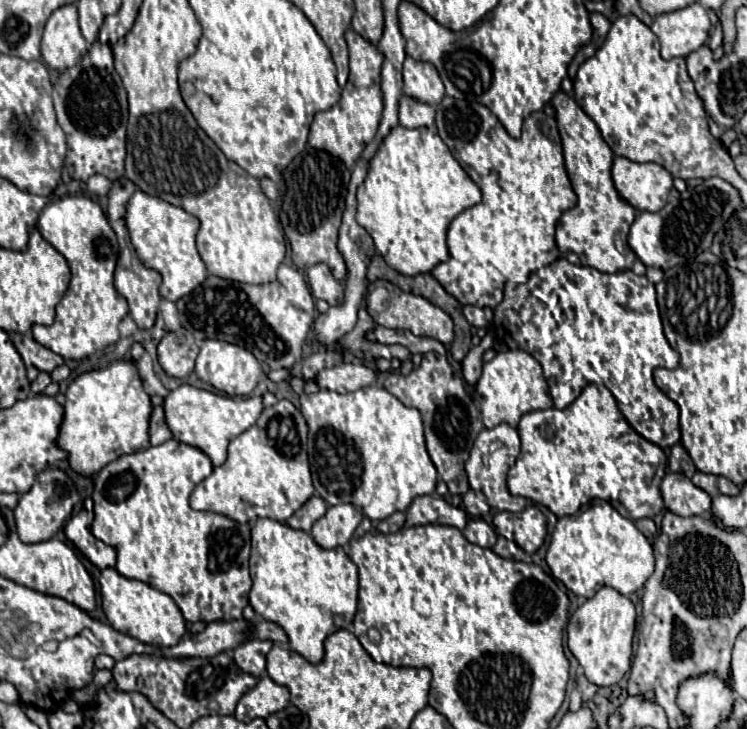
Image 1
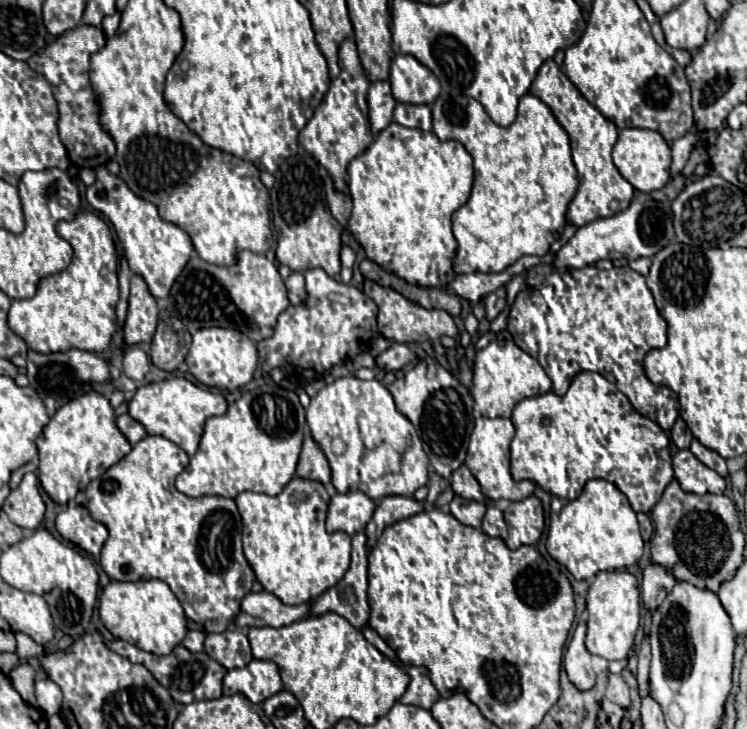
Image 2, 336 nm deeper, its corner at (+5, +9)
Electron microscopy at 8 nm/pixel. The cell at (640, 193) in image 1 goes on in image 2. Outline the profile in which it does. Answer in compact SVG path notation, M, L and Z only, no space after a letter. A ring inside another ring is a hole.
M646 128L620 130L612 158L614 158L614 164L620 170L620 174L640 192L648 194L652 190L660 190L670 180L671 148L662 138L662 134L656 130L646 130Z

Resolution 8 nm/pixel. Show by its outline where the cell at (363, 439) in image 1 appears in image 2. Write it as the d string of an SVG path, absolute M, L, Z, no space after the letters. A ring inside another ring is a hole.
M354 376L338 378L326 388L322 388L310 402L306 410L306 420L310 426L312 438L320 444L324 450L330 468L332 468L332 484L338 492L364 492L372 500L382 500L390 494L398 496L412 496L418 488L426 486L428 482L428 456L422 450L422 442L416 434L416 428L402 416L392 400L392 394L388 388L378 380L358 380ZM334 438L340 438L344 442L344 452L336 456L330 450L330 442Z

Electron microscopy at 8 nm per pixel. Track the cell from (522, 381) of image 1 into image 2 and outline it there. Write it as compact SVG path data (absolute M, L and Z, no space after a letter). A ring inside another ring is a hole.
M492 340L486 348L482 348L476 354L474 360L474 384L472 384L472 396L476 402L476 408L482 416L496 418L504 416L510 418L516 402L522 398L546 394L552 390L552 382L546 376L544 368L538 364L536 358L520 350L514 340Z

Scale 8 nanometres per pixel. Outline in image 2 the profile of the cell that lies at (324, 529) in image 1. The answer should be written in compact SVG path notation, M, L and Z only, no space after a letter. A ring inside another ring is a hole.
M348 492L348 494L334 494L328 508L326 530L328 532L346 532L356 534L362 532L364 526L370 522L374 514L374 500L370 500L364 492Z

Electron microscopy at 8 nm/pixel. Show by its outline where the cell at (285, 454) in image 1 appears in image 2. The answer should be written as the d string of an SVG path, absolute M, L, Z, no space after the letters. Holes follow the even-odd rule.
M262 386L244 392L222 416L206 418L198 452L176 478L176 488L186 496L218 494L236 498L244 490L276 496L296 472L308 424L296 392L280 386Z

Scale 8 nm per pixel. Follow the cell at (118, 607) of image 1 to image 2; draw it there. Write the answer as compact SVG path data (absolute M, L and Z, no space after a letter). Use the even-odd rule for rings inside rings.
M112 580L100 596L100 620L114 638L126 640L140 650L156 656L170 654L186 636L188 620L184 610L162 580L140 580L140 582L116 582Z

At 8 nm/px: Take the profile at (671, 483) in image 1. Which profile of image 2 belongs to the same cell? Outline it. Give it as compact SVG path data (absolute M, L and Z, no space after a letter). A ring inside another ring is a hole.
M678 450L674 456L674 476L682 490L694 494L722 494L726 480L712 468L704 466L690 450Z

